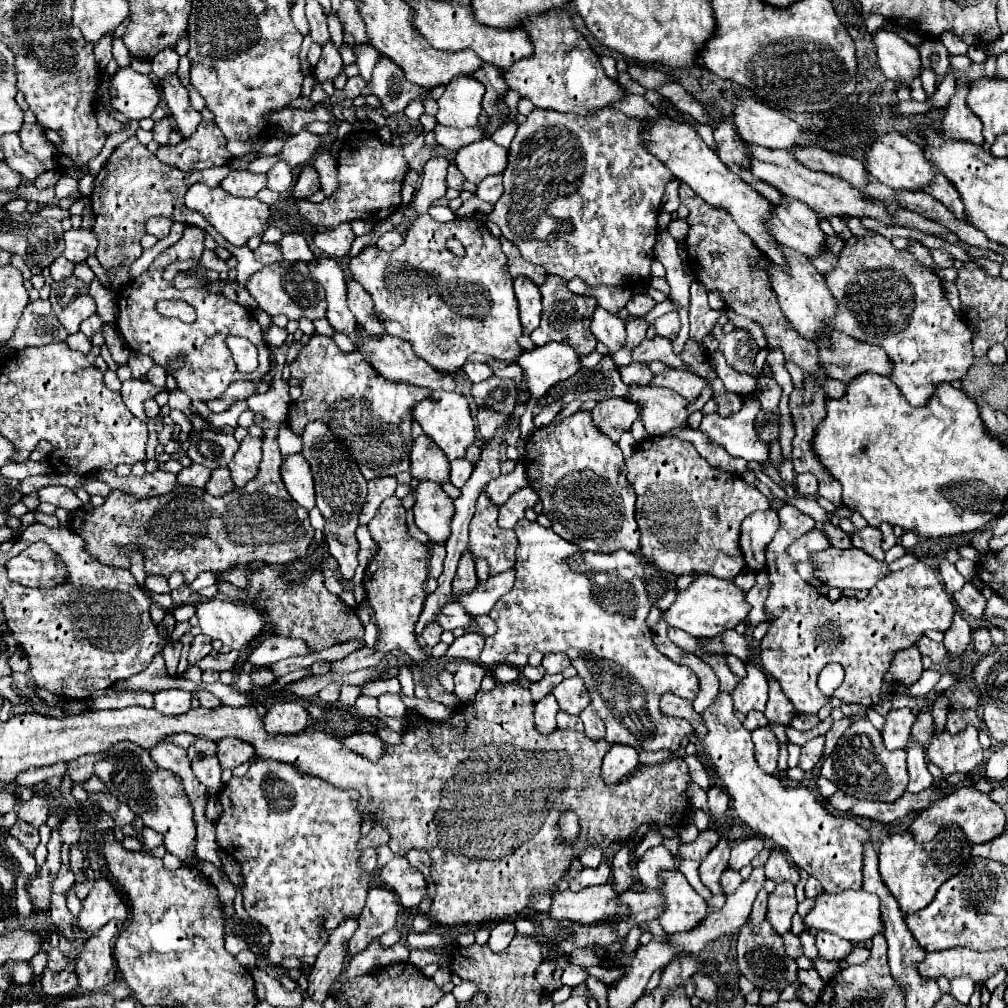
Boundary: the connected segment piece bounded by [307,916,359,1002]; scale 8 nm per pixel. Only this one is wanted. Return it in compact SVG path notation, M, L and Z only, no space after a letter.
M357 916L345 918L335 930L331 930L327 944L319 952L319 956L313 964L313 972L309 976L309 988L307 988L307 994L315 1002L323 1002L327 998L329 984L341 974L343 964L345 964L345 954L347 954L345 944L355 934L355 930L359 926L357 920L359 920Z

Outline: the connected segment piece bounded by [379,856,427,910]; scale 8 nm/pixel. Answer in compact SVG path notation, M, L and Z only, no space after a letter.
M395 856L393 862L389 862L387 866L379 868L379 878L391 888L397 892L399 896L399 902L413 910L417 908L417 904L421 902L421 898L425 896L425 878L423 874L413 868L407 858L403 856Z

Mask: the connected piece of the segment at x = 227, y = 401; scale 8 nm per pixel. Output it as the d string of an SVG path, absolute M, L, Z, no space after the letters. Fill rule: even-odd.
M245 380L233 382L223 396L219 396L219 398L213 400L213 402L207 402L207 406L209 406L209 410L213 410L213 412L225 412L225 410L229 410L233 404L237 404L237 402L241 402L241 400L247 400L247 398L253 394L253 390L255 390L255 384L253 384L253 382L245 382Z

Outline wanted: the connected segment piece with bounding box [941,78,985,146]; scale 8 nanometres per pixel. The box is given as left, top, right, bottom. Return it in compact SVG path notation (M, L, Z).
M967 78L957 80L957 92L949 100L945 116L943 116L943 138L945 140L963 140L983 146L983 134L981 134L981 120L967 108L965 96L967 96Z

